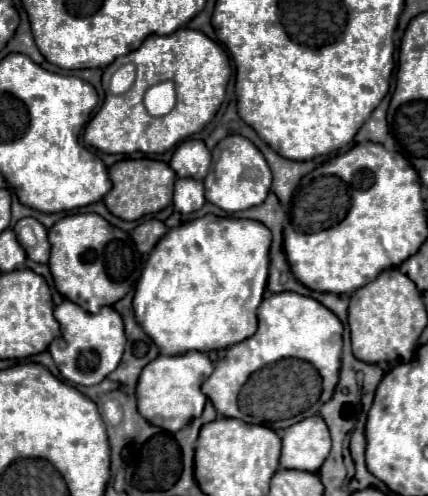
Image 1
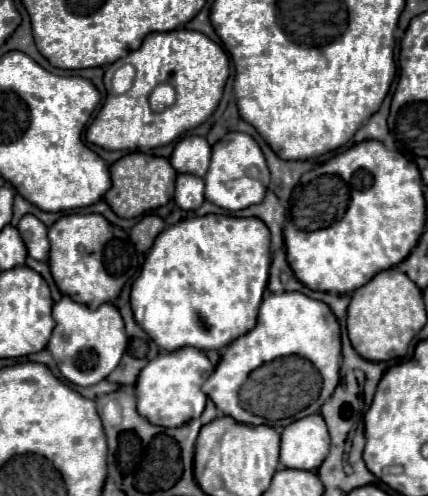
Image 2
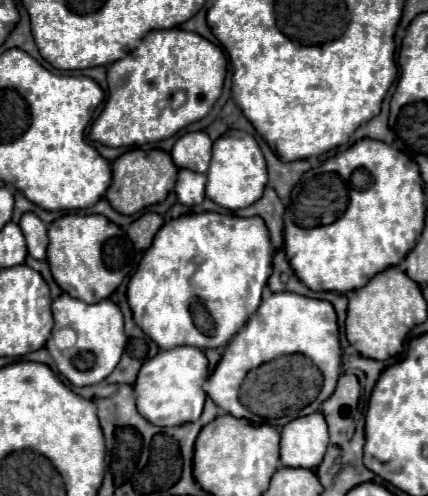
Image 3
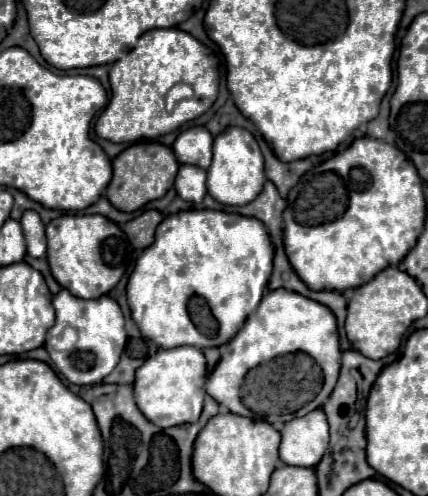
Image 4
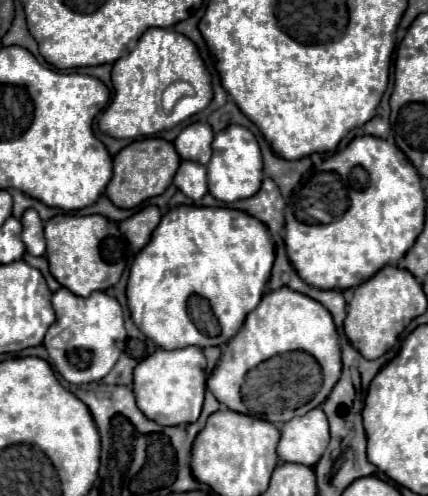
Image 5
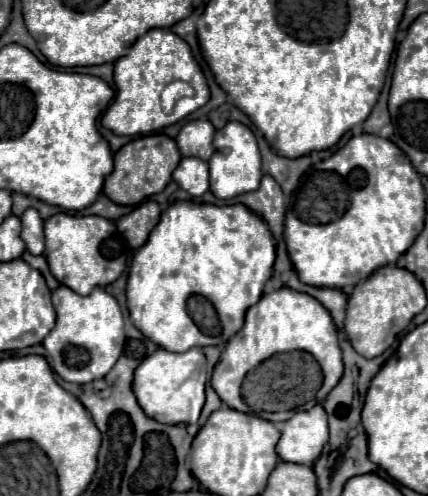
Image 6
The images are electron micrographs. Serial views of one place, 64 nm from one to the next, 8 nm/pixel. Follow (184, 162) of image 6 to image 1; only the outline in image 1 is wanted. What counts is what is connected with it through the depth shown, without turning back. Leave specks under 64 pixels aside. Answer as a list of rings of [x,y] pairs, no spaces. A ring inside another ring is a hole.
[[[178,178],[174,184],[174,208],[180,214],[196,212],[204,206],[204,184],[192,178]]]

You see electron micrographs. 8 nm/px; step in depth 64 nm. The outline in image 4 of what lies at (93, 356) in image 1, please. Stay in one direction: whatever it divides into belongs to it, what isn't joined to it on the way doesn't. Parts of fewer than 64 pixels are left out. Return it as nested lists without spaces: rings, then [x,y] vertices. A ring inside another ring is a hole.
[[[60,290],[52,306],[56,310],[56,324],[50,328],[48,336],[60,334],[64,326],[72,326],[78,332],[78,342],[72,350],[68,352],[58,352],[48,346],[50,358],[56,366],[56,370],[72,384],[84,386],[84,384],[96,384],[102,382],[118,364],[120,354],[124,352],[126,346],[126,330],[124,330],[124,316],[116,300],[110,296],[102,296],[96,300],[82,300],[72,296],[68,290]]]

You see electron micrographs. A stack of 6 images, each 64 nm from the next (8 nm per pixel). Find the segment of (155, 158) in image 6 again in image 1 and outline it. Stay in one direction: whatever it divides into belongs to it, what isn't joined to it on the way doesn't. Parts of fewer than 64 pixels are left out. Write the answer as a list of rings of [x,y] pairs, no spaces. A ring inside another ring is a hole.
[[[128,158],[128,160],[116,162],[110,168],[110,180],[112,180],[112,190],[108,192],[108,196],[104,196],[106,208],[114,216],[132,222],[132,220],[140,220],[142,216],[164,210],[172,202],[176,174],[164,162],[148,160],[148,158],[138,158],[138,160]]]

